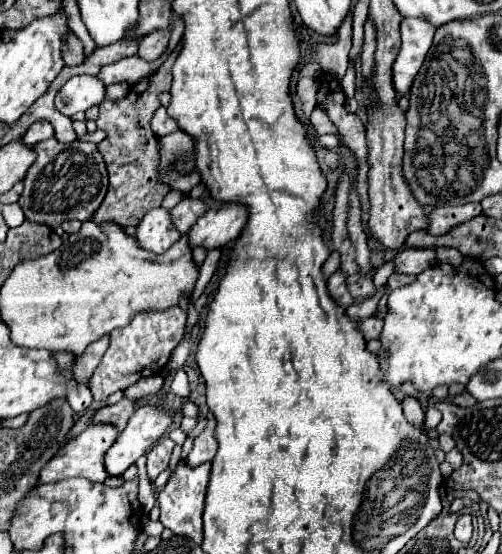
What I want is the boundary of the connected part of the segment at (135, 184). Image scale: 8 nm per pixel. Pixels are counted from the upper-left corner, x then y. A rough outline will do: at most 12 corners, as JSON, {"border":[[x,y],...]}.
{"border":[[181,46],[121,102],[99,106],[109,190],[93,222],[137,226],[161,206],[149,122]]}

